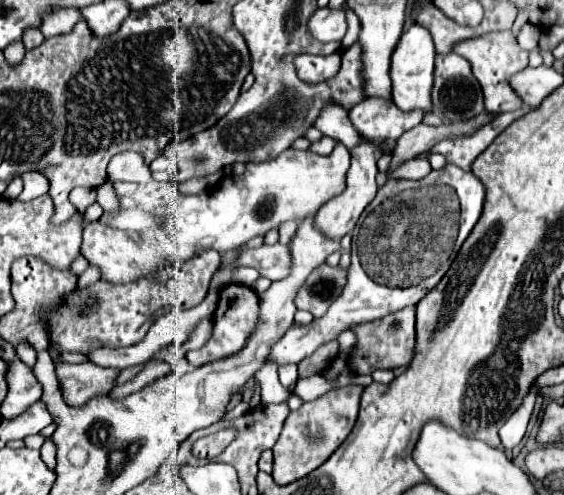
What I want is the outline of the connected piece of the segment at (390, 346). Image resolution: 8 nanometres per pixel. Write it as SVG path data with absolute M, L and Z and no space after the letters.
M407 306L397 314L389 314L369 324L355 326L357 344L347 360L357 374L373 374L375 370L393 370L397 366L407 366L413 358L415 348L415 306Z

